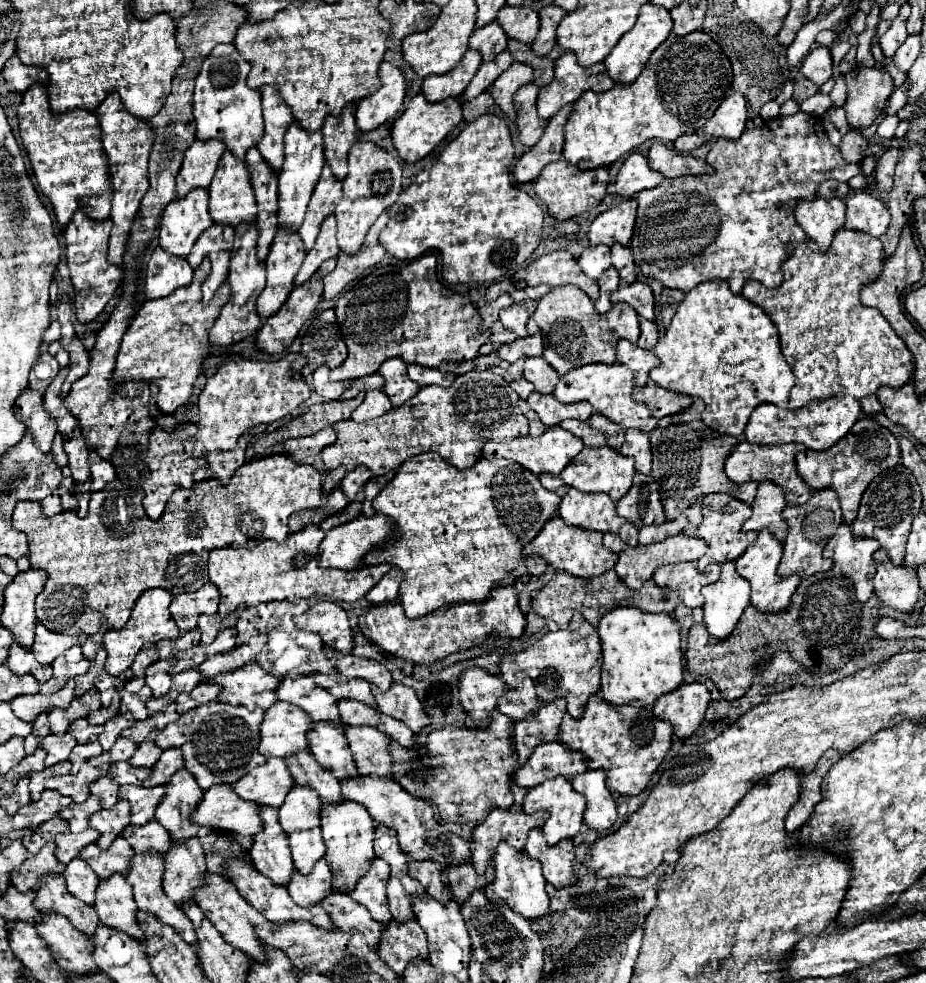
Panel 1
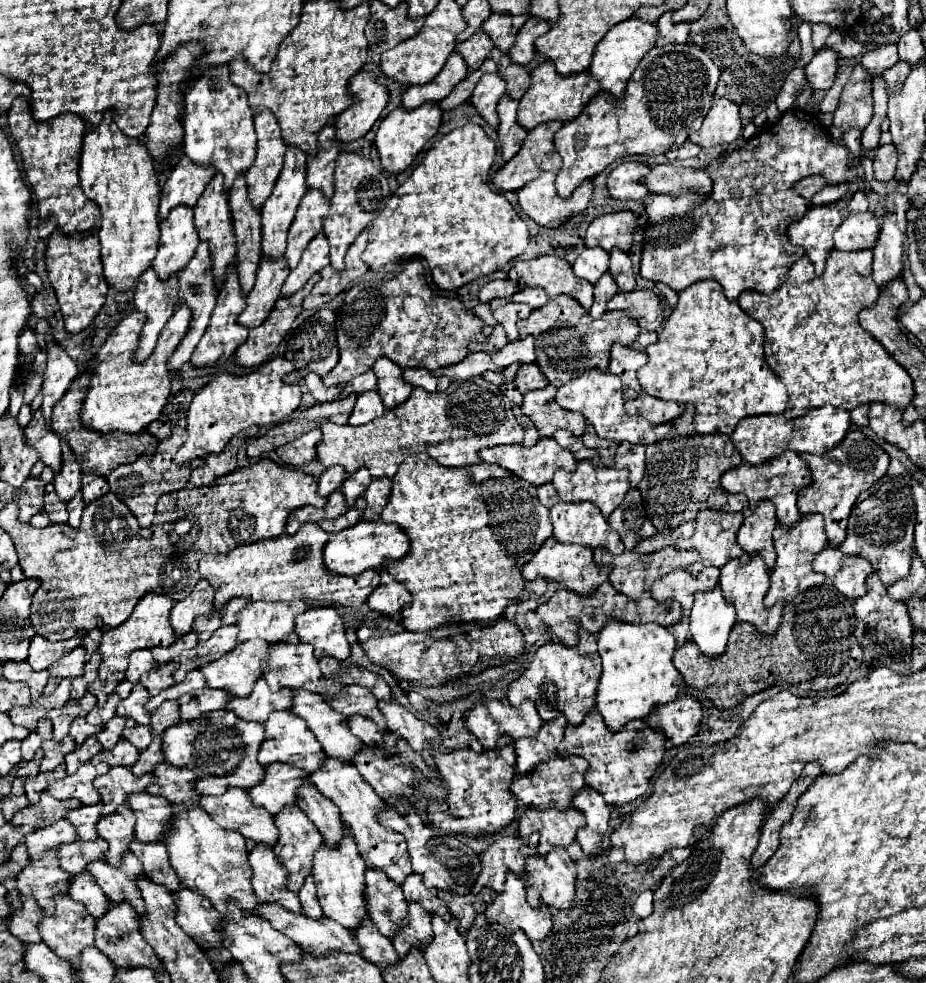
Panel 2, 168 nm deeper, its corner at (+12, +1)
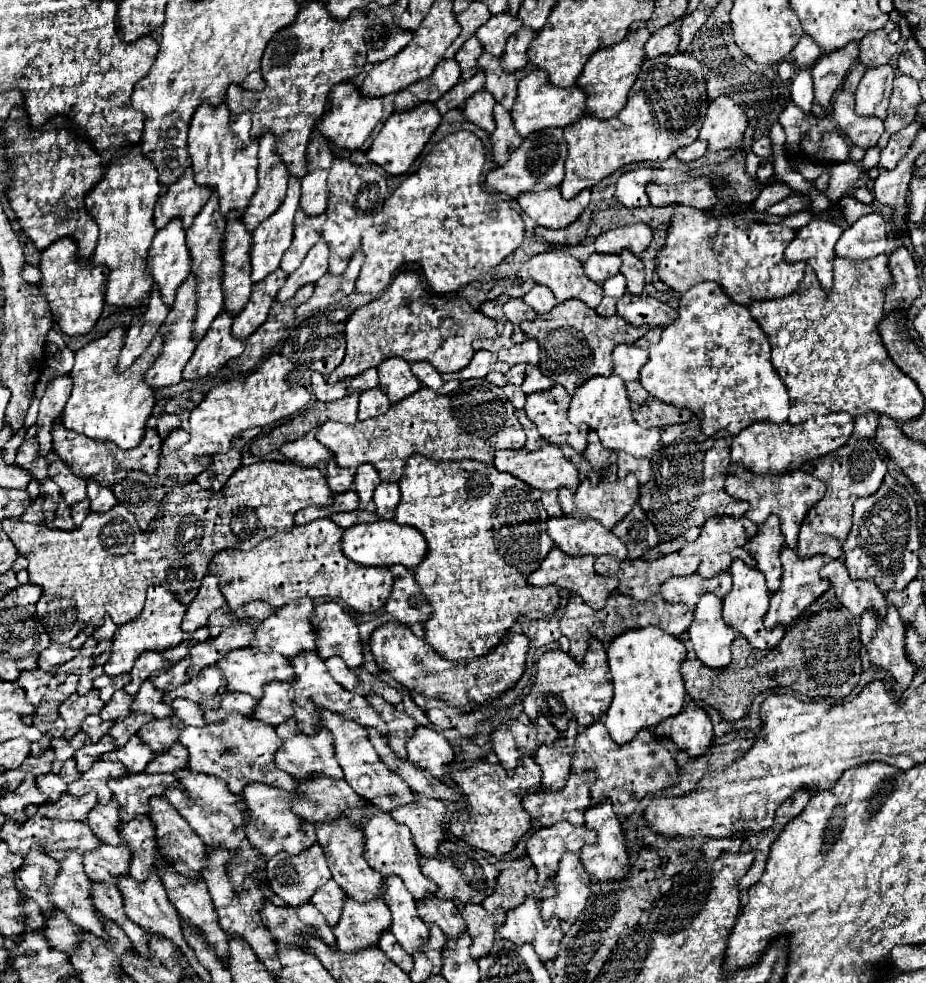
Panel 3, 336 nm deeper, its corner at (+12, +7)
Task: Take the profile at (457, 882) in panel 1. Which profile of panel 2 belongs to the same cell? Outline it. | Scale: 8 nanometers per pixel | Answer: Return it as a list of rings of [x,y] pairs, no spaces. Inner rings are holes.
[[[477,887],[465,895],[457,895],[449,891],[439,891],[437,895],[439,899],[445,901],[449,913],[453,915],[453,919],[457,919],[459,927],[465,931],[469,929],[469,925],[473,925],[473,917],[485,911],[485,905],[489,905],[493,891],[487,887]]]

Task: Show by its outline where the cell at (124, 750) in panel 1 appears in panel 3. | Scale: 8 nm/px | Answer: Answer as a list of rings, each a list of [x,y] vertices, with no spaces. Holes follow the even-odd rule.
[[[135,735],[133,739],[129,739],[129,743],[125,747],[121,747],[119,751],[113,751],[109,755],[103,755],[103,759],[109,761],[119,761],[123,763],[131,773],[143,773],[145,767],[155,759],[155,753]]]

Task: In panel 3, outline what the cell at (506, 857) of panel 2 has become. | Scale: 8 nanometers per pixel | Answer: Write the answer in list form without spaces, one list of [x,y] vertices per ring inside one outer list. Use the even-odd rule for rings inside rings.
[[[525,857],[519,861],[509,861],[507,869],[497,877],[497,891],[485,899],[483,907],[493,915],[497,909],[511,911],[519,907],[527,897],[543,897],[537,883],[537,871],[533,863]]]

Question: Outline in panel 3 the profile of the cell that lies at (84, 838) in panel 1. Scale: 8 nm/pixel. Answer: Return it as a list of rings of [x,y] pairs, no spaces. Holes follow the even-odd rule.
[[[101,845],[97,851],[89,851],[83,855],[85,873],[93,881],[117,885],[117,879],[129,873],[131,855],[133,853],[127,845],[121,845],[121,847]]]

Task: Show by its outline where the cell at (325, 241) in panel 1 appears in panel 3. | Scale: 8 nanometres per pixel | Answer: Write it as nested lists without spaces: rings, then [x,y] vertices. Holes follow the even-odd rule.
[[[319,239],[317,245],[307,253],[301,267],[287,277],[285,285],[277,293],[277,301],[291,299],[291,295],[307,283],[311,283],[311,285],[317,283],[327,273],[327,257],[329,257],[329,247],[325,247],[323,239]]]

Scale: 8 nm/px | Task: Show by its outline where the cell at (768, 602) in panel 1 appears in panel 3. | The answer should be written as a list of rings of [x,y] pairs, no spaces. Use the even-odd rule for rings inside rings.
[[[737,559],[737,563],[733,563],[733,567],[729,569],[731,577],[733,577],[733,589],[731,593],[725,597],[723,601],[723,619],[729,627],[737,629],[741,637],[745,637],[751,647],[755,649],[775,649],[779,645],[779,641],[785,635],[783,627],[775,627],[773,631],[765,631],[763,619],[765,619],[765,611],[769,609],[769,591],[765,585],[765,579],[761,575],[759,569],[751,569],[745,563],[741,563],[741,559]]]

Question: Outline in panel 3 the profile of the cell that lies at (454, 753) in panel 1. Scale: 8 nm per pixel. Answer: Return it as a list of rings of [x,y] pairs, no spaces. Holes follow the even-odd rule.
[[[525,759],[523,765],[517,767],[515,775],[509,777],[501,765],[479,761],[463,771],[453,769],[451,777],[459,785],[469,807],[465,811],[453,813],[449,821],[449,831],[455,837],[467,841],[471,847],[487,851],[497,859],[505,859],[505,855],[511,853],[511,849],[521,841],[521,837],[531,831],[531,815],[523,809],[521,799],[531,791],[541,791],[539,765],[533,759]]]

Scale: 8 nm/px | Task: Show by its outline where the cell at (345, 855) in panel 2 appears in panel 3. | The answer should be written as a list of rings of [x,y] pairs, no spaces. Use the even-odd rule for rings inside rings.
[[[347,897],[341,913],[341,921],[333,929],[337,937],[337,949],[343,953],[357,953],[379,943],[381,933],[391,927],[391,911],[385,901],[375,899],[369,903],[357,903]]]

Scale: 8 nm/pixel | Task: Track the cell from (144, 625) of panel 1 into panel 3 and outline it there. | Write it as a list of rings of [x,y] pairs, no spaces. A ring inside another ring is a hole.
[[[151,585],[147,589],[147,601],[145,601],[141,615],[117,629],[115,639],[113,639],[111,659],[103,667],[105,675],[115,677],[115,675],[121,675],[121,673],[129,673],[133,669],[135,659],[145,651],[165,651],[165,649],[177,647],[183,641],[181,621],[185,617],[185,611],[187,611],[187,607],[183,603],[179,603],[165,587]]]

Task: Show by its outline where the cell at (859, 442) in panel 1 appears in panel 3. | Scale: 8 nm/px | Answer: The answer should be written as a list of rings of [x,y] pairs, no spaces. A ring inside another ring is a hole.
[[[851,437],[847,445],[843,445],[837,451],[837,457],[833,461],[823,463],[823,467],[827,469],[821,469],[819,461],[813,461],[809,465],[809,471],[819,475],[827,483],[827,491],[825,497],[813,507],[813,511],[805,517],[805,523],[801,525],[797,547],[797,555],[801,559],[809,559],[815,555],[825,555],[829,559],[845,559],[843,543],[853,525],[853,503],[859,497],[871,497],[881,487],[883,477],[887,473],[887,467],[875,451],[873,443],[857,437]]]

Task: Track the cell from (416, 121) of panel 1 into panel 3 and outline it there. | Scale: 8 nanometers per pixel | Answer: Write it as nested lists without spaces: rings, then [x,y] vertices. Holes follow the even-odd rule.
[[[421,103],[419,107],[413,107],[411,111],[405,111],[405,113],[393,113],[385,121],[385,125],[377,133],[377,137],[373,139],[373,145],[367,151],[367,159],[371,163],[383,167],[389,175],[403,175],[413,165],[413,161],[421,155],[423,147],[435,133],[439,121],[441,121],[441,115],[435,109],[435,105],[431,105],[431,103]]]

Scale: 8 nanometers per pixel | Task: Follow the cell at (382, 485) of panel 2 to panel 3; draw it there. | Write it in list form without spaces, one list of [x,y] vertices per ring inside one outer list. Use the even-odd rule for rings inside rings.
[[[381,483],[373,495],[373,501],[377,505],[377,513],[381,519],[393,519],[397,503],[399,503],[399,487],[397,483]]]

